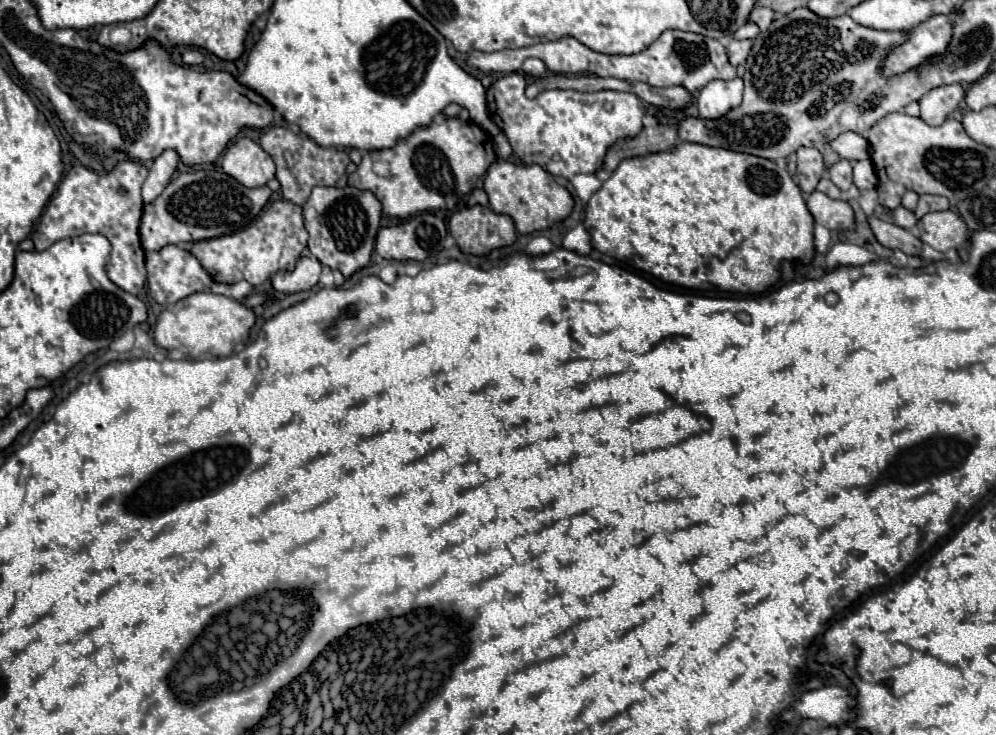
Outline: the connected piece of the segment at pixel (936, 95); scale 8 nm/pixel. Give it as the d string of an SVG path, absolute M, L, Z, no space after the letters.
M949 84L943 88L935 88L927 92L927 96L923 96L923 100L919 102L921 118L931 126L939 126L947 120L947 116L955 108L961 106L963 98L965 98L965 88L961 84Z

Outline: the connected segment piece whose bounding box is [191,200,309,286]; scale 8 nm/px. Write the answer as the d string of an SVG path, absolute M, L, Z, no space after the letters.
M275 200L267 204L261 218L257 218L245 230L211 240L199 240L193 244L191 252L199 258L201 266L215 282L235 284L239 280L247 280L251 286L259 286L281 270L291 272L307 248L307 240L309 234L303 226L303 208L289 200Z

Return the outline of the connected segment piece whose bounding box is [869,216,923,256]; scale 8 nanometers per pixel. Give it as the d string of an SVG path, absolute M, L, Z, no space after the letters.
M875 216L869 218L869 224L877 236L877 240L887 246L887 248L897 248L897 250L903 250L905 254L909 256L921 256L923 252L923 242L915 236L915 232L911 230L905 230L905 228L899 228L891 222L885 222L885 220L879 220Z

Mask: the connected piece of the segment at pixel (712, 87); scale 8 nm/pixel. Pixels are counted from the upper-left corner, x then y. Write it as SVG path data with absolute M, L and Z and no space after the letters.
M735 78L733 82L713 80L697 94L697 110L699 118L717 120L723 118L729 110L741 106L743 98L743 80Z

